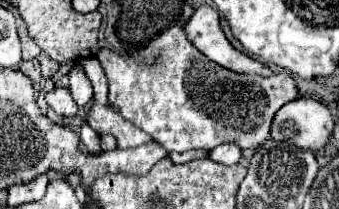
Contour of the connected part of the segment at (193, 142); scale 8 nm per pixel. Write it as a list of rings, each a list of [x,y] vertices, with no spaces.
[[[179,24],[171,26],[169,30],[153,38],[149,46],[141,52],[119,56],[113,50],[99,50],[97,60],[101,62],[109,80],[109,104],[117,108],[123,118],[127,118],[137,128],[147,132],[167,152],[185,152],[191,148],[213,150],[215,146],[225,142],[237,144],[241,150],[257,148],[269,138],[271,122],[277,110],[283,104],[299,98],[293,74],[283,70],[279,74],[263,78],[263,76],[249,76],[225,70],[223,66],[217,66],[215,62],[207,60],[187,40]]]

